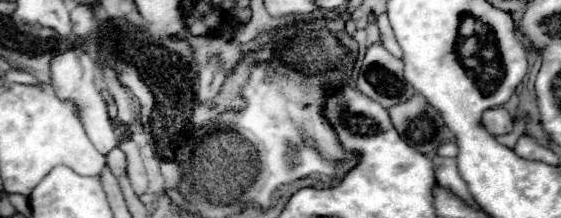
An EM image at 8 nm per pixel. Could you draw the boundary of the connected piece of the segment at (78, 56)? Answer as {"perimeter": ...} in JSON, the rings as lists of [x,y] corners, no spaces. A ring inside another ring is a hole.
{"perimeter":[[[70,49],[52,59],[52,83],[54,83],[56,95],[62,97],[62,101],[74,101],[74,105],[78,105],[78,117],[80,117],[90,141],[94,143],[94,147],[100,153],[108,153],[110,149],[114,149],[118,145],[118,137],[114,135],[114,129],[112,129],[110,117],[108,117],[108,109],[106,109],[106,101],[102,99],[102,95],[98,93],[98,89],[94,85],[96,75],[98,75],[96,61],[82,49]]]}

